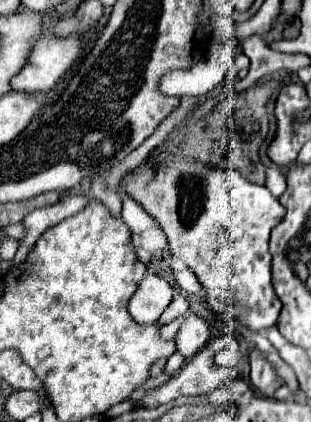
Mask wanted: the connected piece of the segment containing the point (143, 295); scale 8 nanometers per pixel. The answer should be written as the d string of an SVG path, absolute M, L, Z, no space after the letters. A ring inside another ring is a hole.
M147 275L139 283L135 295L129 301L129 313L137 323L151 325L161 317L171 299L173 299L171 285L157 275Z

